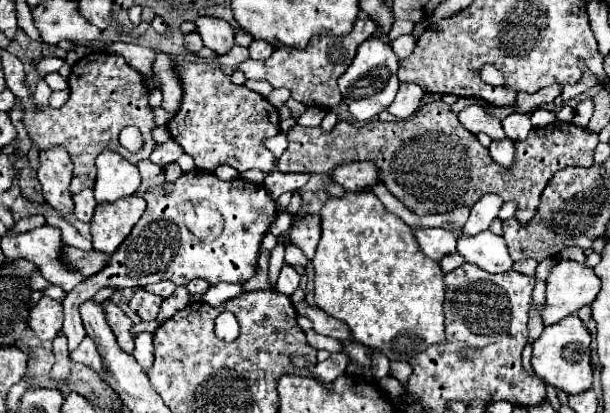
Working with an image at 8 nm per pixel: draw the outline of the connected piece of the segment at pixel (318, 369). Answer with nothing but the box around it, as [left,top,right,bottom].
[309,353,349,383]

